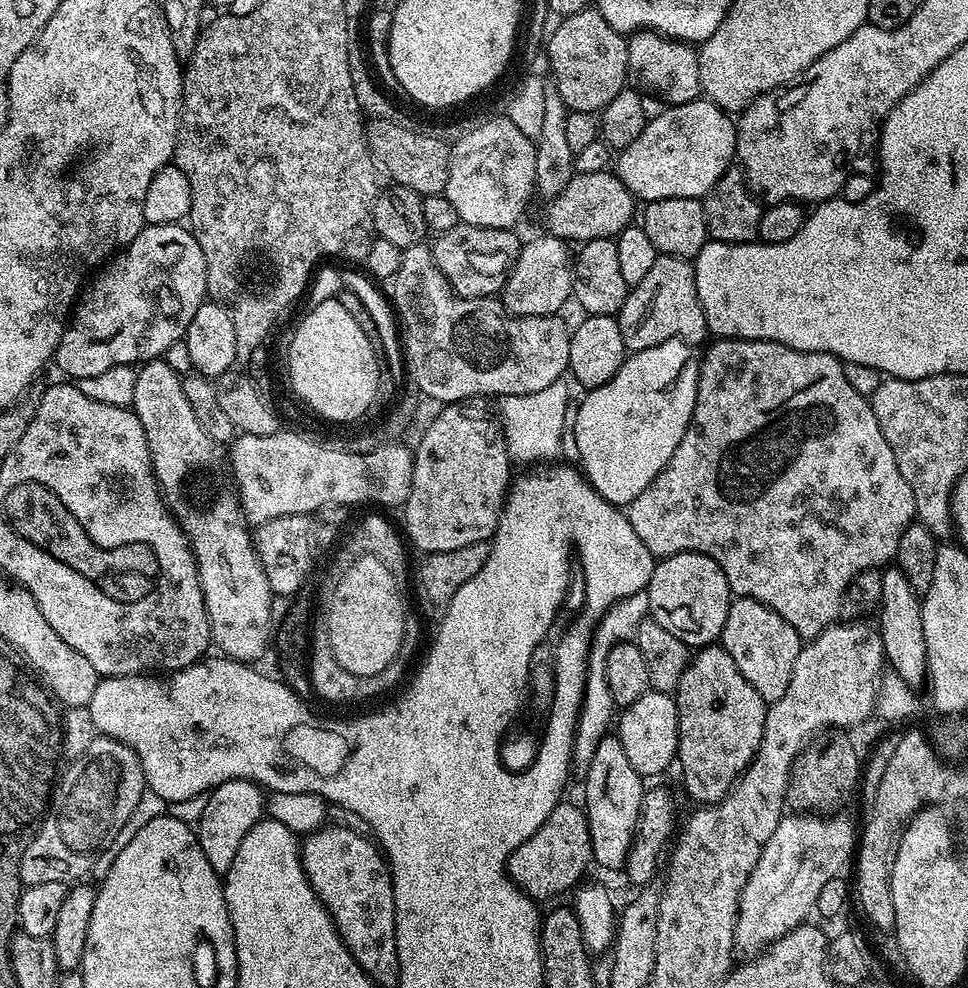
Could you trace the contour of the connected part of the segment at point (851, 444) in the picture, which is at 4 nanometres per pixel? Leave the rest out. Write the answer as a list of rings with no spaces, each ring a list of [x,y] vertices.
[[[716,338],[711,342],[712,345],[709,343],[703,349],[704,356],[700,360],[698,394],[690,426],[686,434],[682,434],[682,442],[678,442],[678,450],[674,450],[670,462],[662,466],[658,478],[654,478],[654,482],[650,482],[634,502],[627,504],[626,515],[630,526],[634,526],[634,534],[642,538],[642,546],[646,546],[652,556],[663,558],[697,552],[714,558],[722,574],[726,574],[733,597],[749,596],[770,606],[774,614],[782,614],[782,618],[794,626],[801,641],[807,642],[837,623],[840,608],[844,605],[844,593],[859,572],[867,568],[883,569],[895,561],[902,534],[916,520],[914,490],[910,490],[910,482],[906,482],[906,478],[902,478],[902,470],[898,470],[894,450],[890,450],[890,442],[886,442],[886,434],[882,434],[882,426],[878,426],[871,399],[858,394],[858,390],[850,386],[844,364],[836,356],[825,352],[799,352],[779,344],[777,340]]]

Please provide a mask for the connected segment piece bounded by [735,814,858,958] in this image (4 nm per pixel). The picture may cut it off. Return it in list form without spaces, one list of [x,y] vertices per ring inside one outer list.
[[[788,814],[780,819],[774,834],[770,834],[770,842],[766,842],[757,865],[741,890],[735,934],[737,953],[745,952],[743,955],[751,958],[805,923],[813,915],[822,886],[826,886],[830,878],[841,875],[845,871],[844,863],[853,859],[858,844],[857,829],[852,829],[851,822],[844,816],[832,816],[829,820],[824,818],[820,814]]]

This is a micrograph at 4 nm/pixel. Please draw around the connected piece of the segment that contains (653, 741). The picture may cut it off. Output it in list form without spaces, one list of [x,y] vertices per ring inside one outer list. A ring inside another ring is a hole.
[[[649,690],[642,694],[638,702],[630,702],[630,706],[622,709],[618,716],[618,728],[619,724],[622,750],[626,750],[626,759],[640,776],[660,776],[671,764],[673,767],[678,750],[678,710],[675,699],[669,693]]]

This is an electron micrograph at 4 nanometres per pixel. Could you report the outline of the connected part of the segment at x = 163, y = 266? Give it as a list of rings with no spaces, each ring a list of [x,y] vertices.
[[[149,224],[138,234],[138,238],[134,238],[134,242],[123,249],[123,256],[124,261],[116,269],[105,267],[105,272],[83,289],[74,305],[54,357],[54,364],[68,375],[65,377],[69,381],[94,378],[94,374],[102,374],[110,370],[110,366],[139,366],[163,357],[170,345],[184,339],[190,318],[194,318],[194,314],[198,314],[198,306],[205,303],[208,291],[206,262],[198,242],[187,227],[180,224]]]

